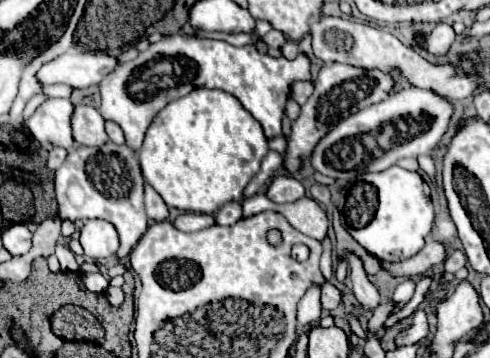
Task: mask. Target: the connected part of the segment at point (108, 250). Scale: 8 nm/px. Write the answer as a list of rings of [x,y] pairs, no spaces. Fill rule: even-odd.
[[[87,220],[81,230],[81,246],[85,256],[93,260],[103,260],[115,256],[119,248],[119,234],[111,222]]]

